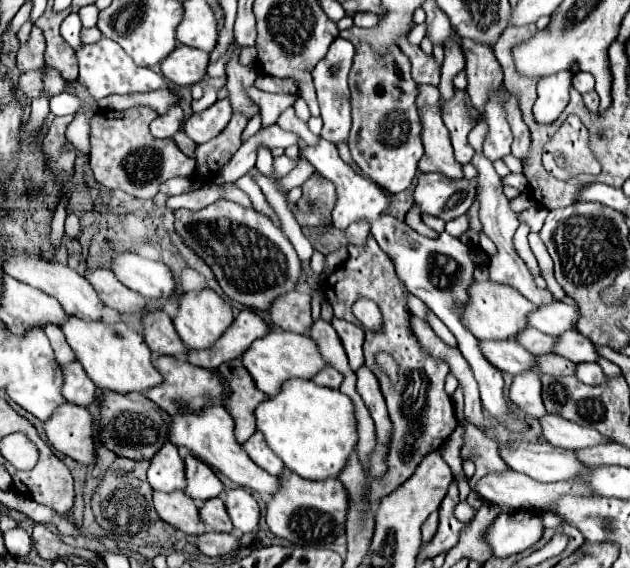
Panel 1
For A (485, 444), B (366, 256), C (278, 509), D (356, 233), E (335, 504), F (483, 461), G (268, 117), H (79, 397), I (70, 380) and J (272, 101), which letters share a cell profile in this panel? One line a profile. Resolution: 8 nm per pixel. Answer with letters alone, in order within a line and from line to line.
A F
B
C E
D
G J
H I

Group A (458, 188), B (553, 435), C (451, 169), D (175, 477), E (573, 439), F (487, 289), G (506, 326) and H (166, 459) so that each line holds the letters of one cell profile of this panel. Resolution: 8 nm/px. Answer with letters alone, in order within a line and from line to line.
A
B E
C
D H
F G

